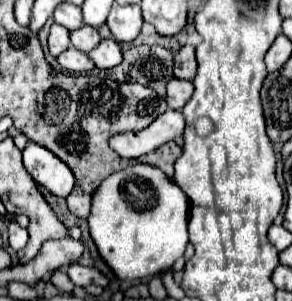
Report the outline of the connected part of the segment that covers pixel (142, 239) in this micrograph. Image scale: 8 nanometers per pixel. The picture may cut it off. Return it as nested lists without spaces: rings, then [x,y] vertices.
[[[136,162],[104,178],[92,194],[90,236],[120,280],[146,280],[182,258],[188,244],[188,210],[190,198],[174,180],[156,166]]]

